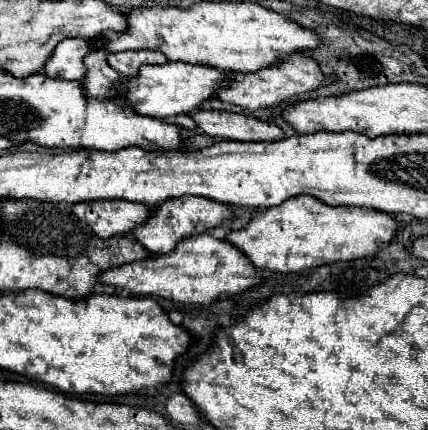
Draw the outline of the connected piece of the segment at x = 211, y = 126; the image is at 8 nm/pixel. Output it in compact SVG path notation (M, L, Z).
M199 110L191 112L191 118L197 126L215 138L221 140L243 140L243 142L261 142L261 140L281 140L285 138L283 130L273 122L263 122L243 114L217 112L217 110Z

